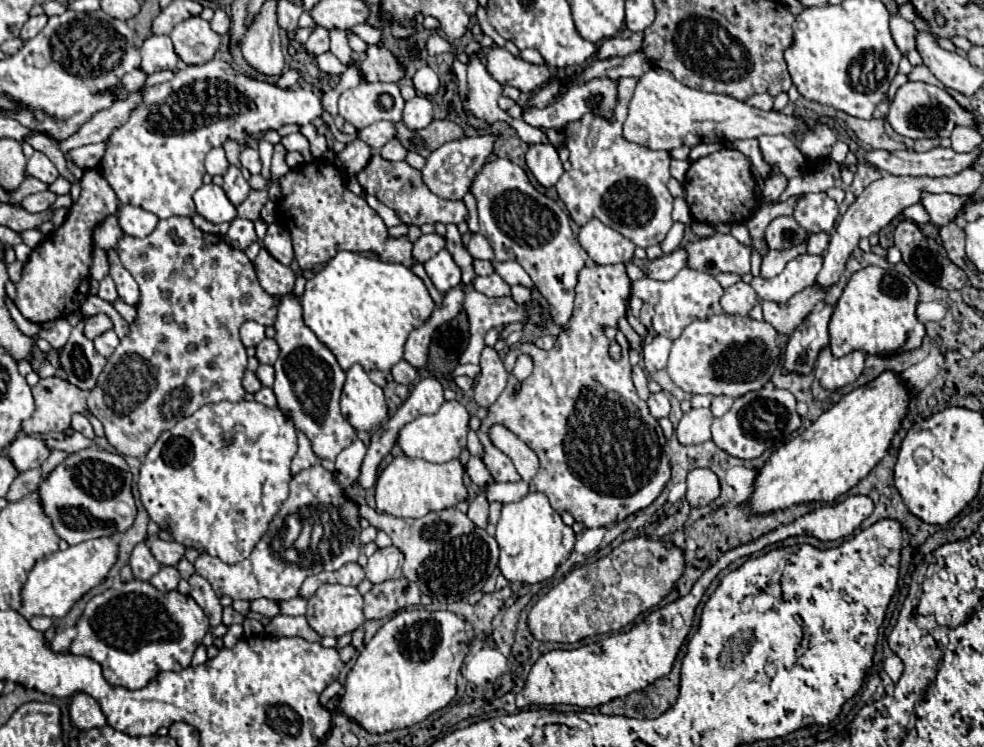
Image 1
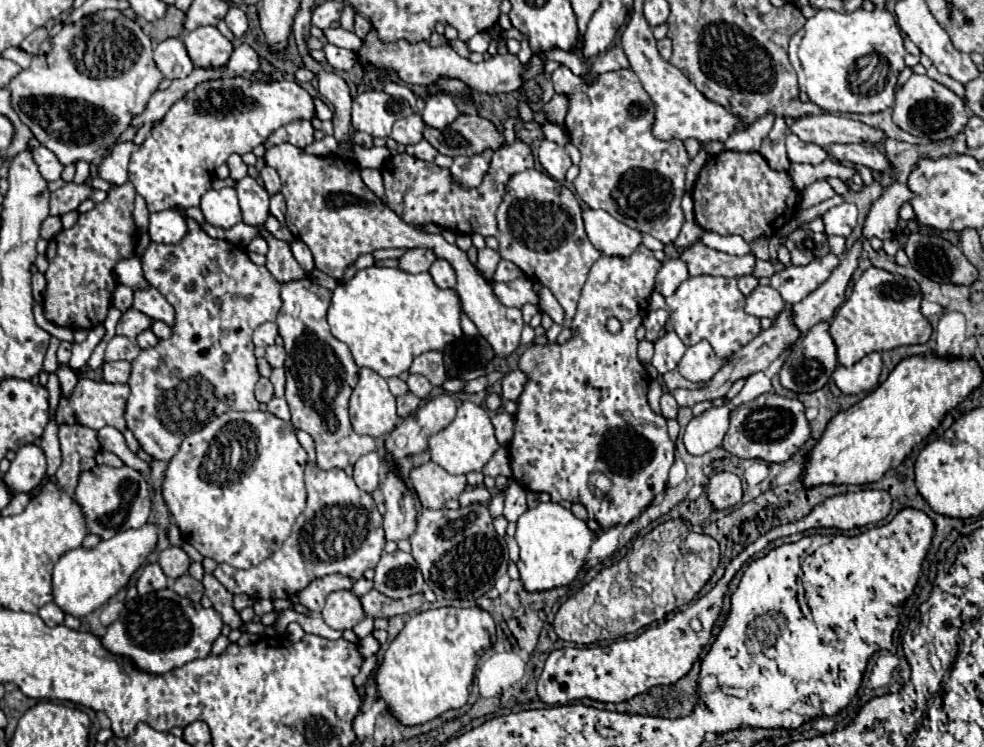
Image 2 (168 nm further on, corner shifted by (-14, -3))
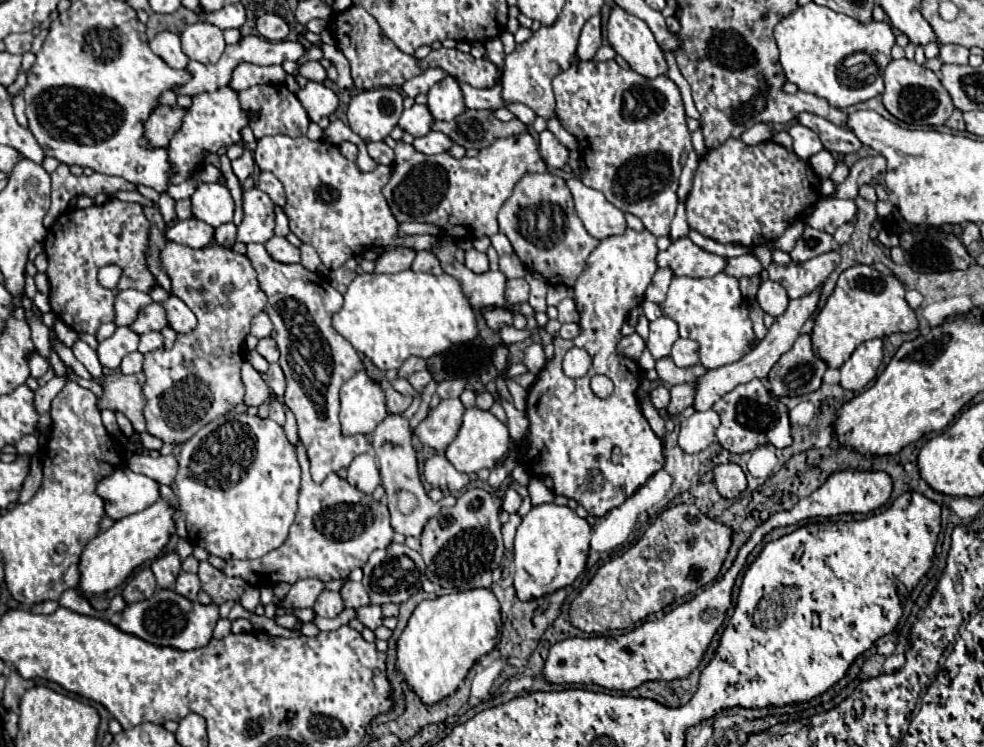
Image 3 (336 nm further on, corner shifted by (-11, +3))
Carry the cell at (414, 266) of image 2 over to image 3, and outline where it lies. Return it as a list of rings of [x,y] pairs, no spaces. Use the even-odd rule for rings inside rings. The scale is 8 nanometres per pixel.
[[[395,248],[391,252],[385,252],[377,258],[373,274],[395,274],[401,270],[407,270],[415,258],[415,252],[409,248]]]

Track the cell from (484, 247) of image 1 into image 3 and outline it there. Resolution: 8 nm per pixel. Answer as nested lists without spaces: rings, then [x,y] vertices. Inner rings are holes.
[[[467,250],[465,252],[465,266],[469,270],[473,270],[475,274],[483,274],[489,270],[489,262],[487,262],[487,254],[481,254],[477,250]]]

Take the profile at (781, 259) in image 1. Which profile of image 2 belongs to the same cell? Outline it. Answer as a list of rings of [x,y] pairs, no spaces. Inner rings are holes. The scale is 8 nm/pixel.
[[[756,260],[756,270],[754,270],[754,276],[756,278],[762,278],[762,276],[772,276],[780,270],[784,270],[786,266],[780,262],[780,260]]]

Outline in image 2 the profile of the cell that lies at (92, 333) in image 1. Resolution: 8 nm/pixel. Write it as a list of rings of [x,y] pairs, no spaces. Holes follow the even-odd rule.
[[[128,310],[122,314],[122,318],[118,320],[118,326],[116,326],[116,334],[122,334],[122,336],[128,336],[128,338],[136,338],[140,332],[148,330],[150,328],[150,318],[146,314],[140,314],[138,310]]]

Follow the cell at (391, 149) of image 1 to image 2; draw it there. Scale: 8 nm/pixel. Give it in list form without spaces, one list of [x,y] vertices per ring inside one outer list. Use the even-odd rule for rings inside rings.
[[[420,140],[418,144],[410,144],[410,146],[406,146],[406,152],[412,154],[414,158],[420,158],[420,160],[426,160],[426,162],[432,162],[434,156],[438,154],[426,140]]]

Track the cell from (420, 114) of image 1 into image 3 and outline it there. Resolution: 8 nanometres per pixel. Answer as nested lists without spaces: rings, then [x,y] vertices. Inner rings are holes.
[[[445,76],[445,80],[439,80],[429,90],[429,110],[435,116],[435,120],[453,120],[465,112],[463,92],[459,82],[453,76]]]

